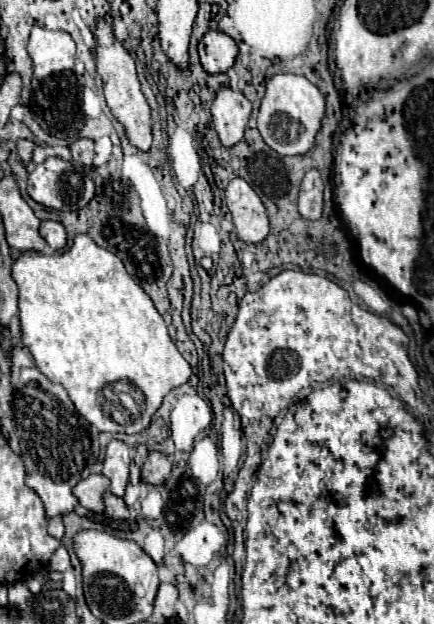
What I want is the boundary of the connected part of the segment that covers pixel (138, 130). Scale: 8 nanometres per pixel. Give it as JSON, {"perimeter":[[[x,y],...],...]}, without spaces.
{"perimeter":[[[103,18],[95,20],[95,66],[97,74],[103,80],[105,100],[115,118],[125,126],[125,134],[133,146],[139,150],[149,150],[151,146],[151,114],[149,104],[141,92],[141,84],[135,72],[135,60],[123,48],[123,44],[115,38],[113,28]]]}

